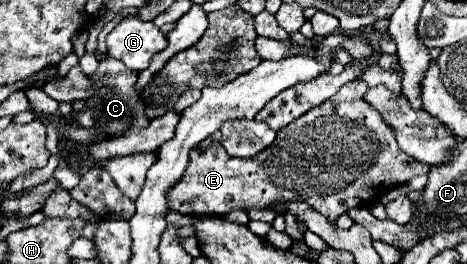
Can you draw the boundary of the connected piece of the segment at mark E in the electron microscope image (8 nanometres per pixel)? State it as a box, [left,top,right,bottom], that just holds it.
[169,80,431,222]

